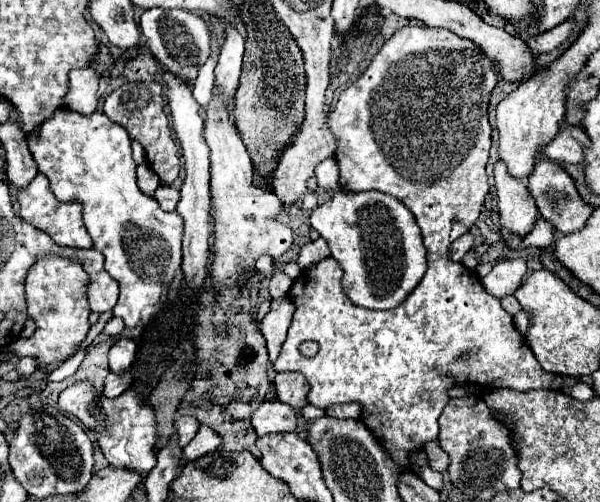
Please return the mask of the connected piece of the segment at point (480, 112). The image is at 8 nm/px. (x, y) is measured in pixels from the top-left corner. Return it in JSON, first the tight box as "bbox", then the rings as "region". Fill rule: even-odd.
{"bbox":[273,27,581,475],"region":[[[403,27],[399,29],[391,39],[387,39],[383,43],[383,47],[379,49],[379,53],[375,55],[373,63],[367,67],[367,71],[357,79],[357,83],[353,83],[351,87],[347,87],[337,101],[337,107],[333,109],[333,113],[329,113],[329,127],[331,131],[337,135],[339,139],[339,147],[335,151],[335,159],[339,163],[339,173],[341,173],[341,189],[347,191],[383,191],[389,193],[393,197],[397,197],[401,203],[405,203],[405,207],[415,215],[417,225],[421,227],[423,233],[423,243],[427,247],[427,273],[421,279],[421,283],[413,289],[413,293],[395,309],[387,309],[387,311],[371,311],[363,307],[353,305],[343,289],[341,289],[341,277],[343,271],[341,267],[333,261],[333,257],[323,259],[321,263],[317,263],[315,267],[303,271],[297,281],[293,283],[291,291],[289,291],[289,299],[295,303],[297,311],[293,315],[293,323],[289,327],[289,337],[285,339],[281,353],[277,357],[277,361],[273,363],[273,369],[277,373],[281,371],[297,371],[301,373],[307,383],[309,383],[309,393],[307,393],[307,401],[315,407],[331,407],[337,403],[359,403],[361,405],[361,421],[367,425],[367,429],[375,435],[375,439],[385,447],[385,451],[391,455],[391,459],[399,465],[399,469],[409,471],[413,475],[419,475],[415,463],[411,461],[411,457],[415,453],[425,453],[425,445],[431,441],[439,441],[439,415],[443,411],[443,407],[449,401],[449,389],[455,385],[465,385],[465,383],[475,383],[481,387],[491,387],[491,389],[513,389],[513,391],[535,391],[535,389],[551,389],[551,391],[561,391],[567,385],[575,385],[581,383],[581,377],[577,375],[561,375],[561,373],[549,373],[541,367],[541,363],[535,359],[533,351],[529,349],[525,337],[515,329],[513,323],[513,315],[509,315],[497,297],[489,295],[485,291],[485,287],[481,285],[481,281],[475,277],[475,273],[467,267],[463,267],[461,263],[455,263],[449,259],[447,249],[449,245],[461,237],[463,233],[469,231],[469,227],[477,221],[479,213],[481,213],[481,205],[485,201],[485,195],[489,191],[489,181],[487,181],[487,159],[489,159],[489,149],[491,149],[491,125],[487,121],[487,103],[489,103],[489,95],[491,89],[497,85],[497,75],[493,71],[493,63],[491,59],[487,59],[487,55],[483,55],[483,51],[479,51],[479,47],[475,47],[471,41],[467,39],[459,39],[455,33],[447,31],[447,29],[431,29],[431,27]],[[309,277],[319,277],[319,295],[315,295],[315,305],[309,307]],[[303,341],[315,341],[319,345],[319,351],[315,357],[305,357],[299,351],[299,345]]]}

